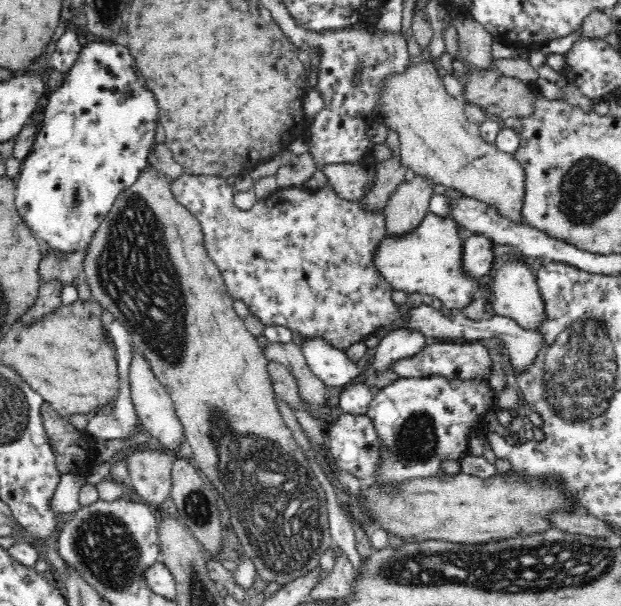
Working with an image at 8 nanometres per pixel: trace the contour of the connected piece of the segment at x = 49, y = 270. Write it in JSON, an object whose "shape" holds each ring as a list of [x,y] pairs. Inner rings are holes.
{"shape":[[[87,251],[83,253],[67,254],[67,260],[62,262],[55,255],[42,257],[39,261],[39,277],[41,282],[49,283],[59,281],[61,287],[67,287],[74,283],[77,276],[83,274],[82,260]]]}

